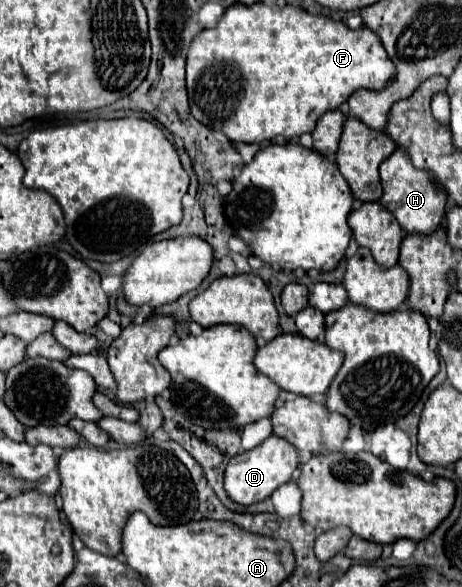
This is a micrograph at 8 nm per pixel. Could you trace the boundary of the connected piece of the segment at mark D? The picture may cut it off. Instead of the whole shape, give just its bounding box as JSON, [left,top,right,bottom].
[225,435,299,505]

